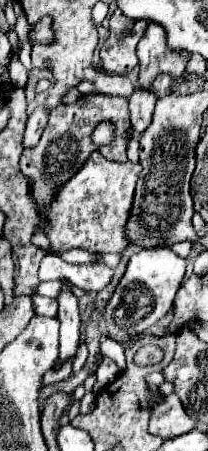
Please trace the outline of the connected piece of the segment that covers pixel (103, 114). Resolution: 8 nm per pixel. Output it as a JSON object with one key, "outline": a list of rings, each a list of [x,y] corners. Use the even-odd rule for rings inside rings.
{"outline":[[[89,94],[89,96],[81,96],[75,104],[63,104],[55,108],[55,112],[49,114],[49,122],[39,144],[31,150],[25,150],[21,156],[21,172],[31,184],[31,194],[35,204],[39,204],[37,206],[39,212],[41,214],[47,212],[47,208],[55,200],[55,192],[59,192],[59,188],[63,188],[63,184],[71,180],[75,172],[79,172],[79,168],[87,162],[91,152],[99,150],[107,160],[127,162],[125,148],[131,138],[129,134],[131,134],[131,122],[129,122],[129,108],[125,98],[107,96],[107,94]],[[101,122],[111,122],[115,126],[115,140],[109,146],[95,146],[91,140],[93,130]]]}

